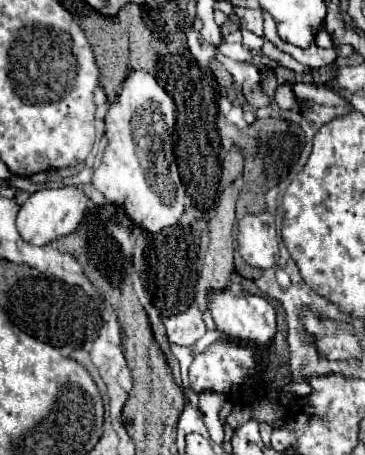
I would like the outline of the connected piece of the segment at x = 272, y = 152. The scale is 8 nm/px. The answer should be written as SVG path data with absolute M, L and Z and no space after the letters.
M260 118L246 130L238 130L232 124L220 126L220 140L224 150L228 150L232 144L238 144L244 152L244 182L240 188L240 198L236 204L236 218L244 218L246 214L262 214L266 212L266 200L264 194L276 186L280 180L284 180L290 172L290 168L298 162L298 156L304 146L304 132L298 124L282 120L282 118Z

